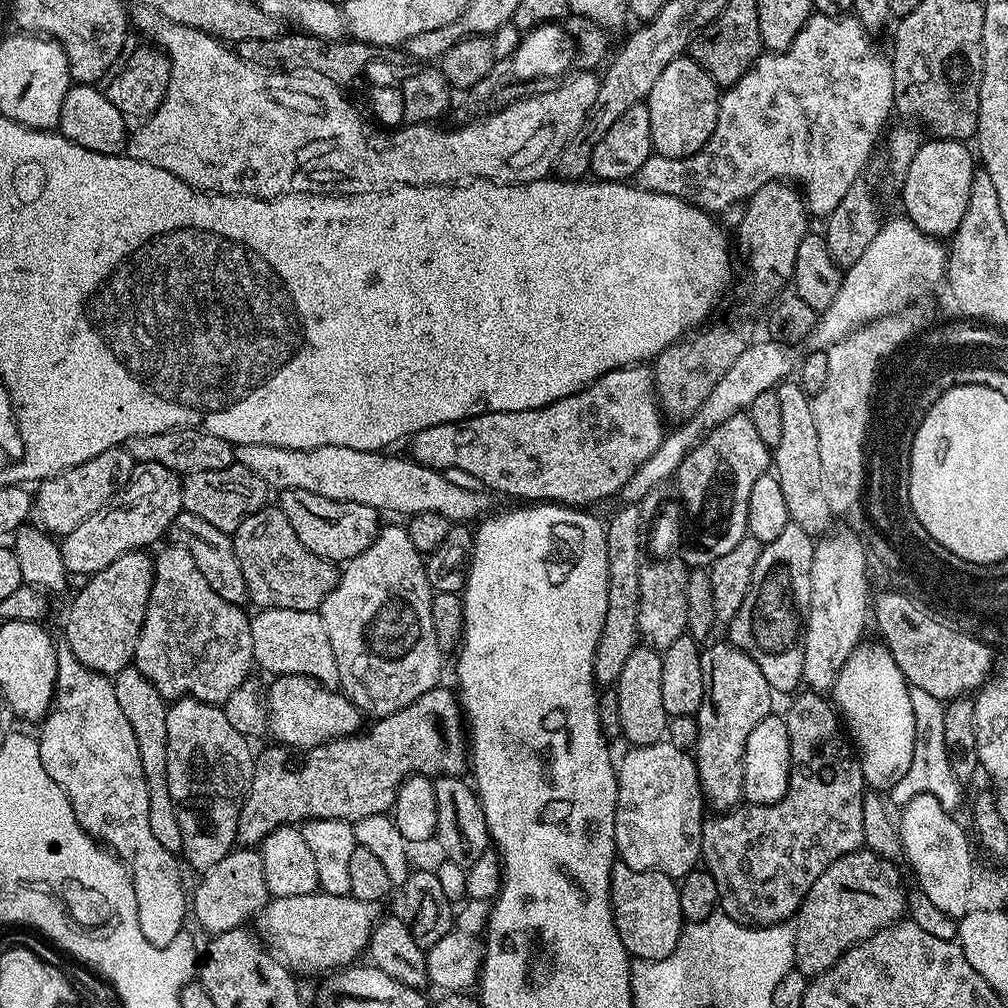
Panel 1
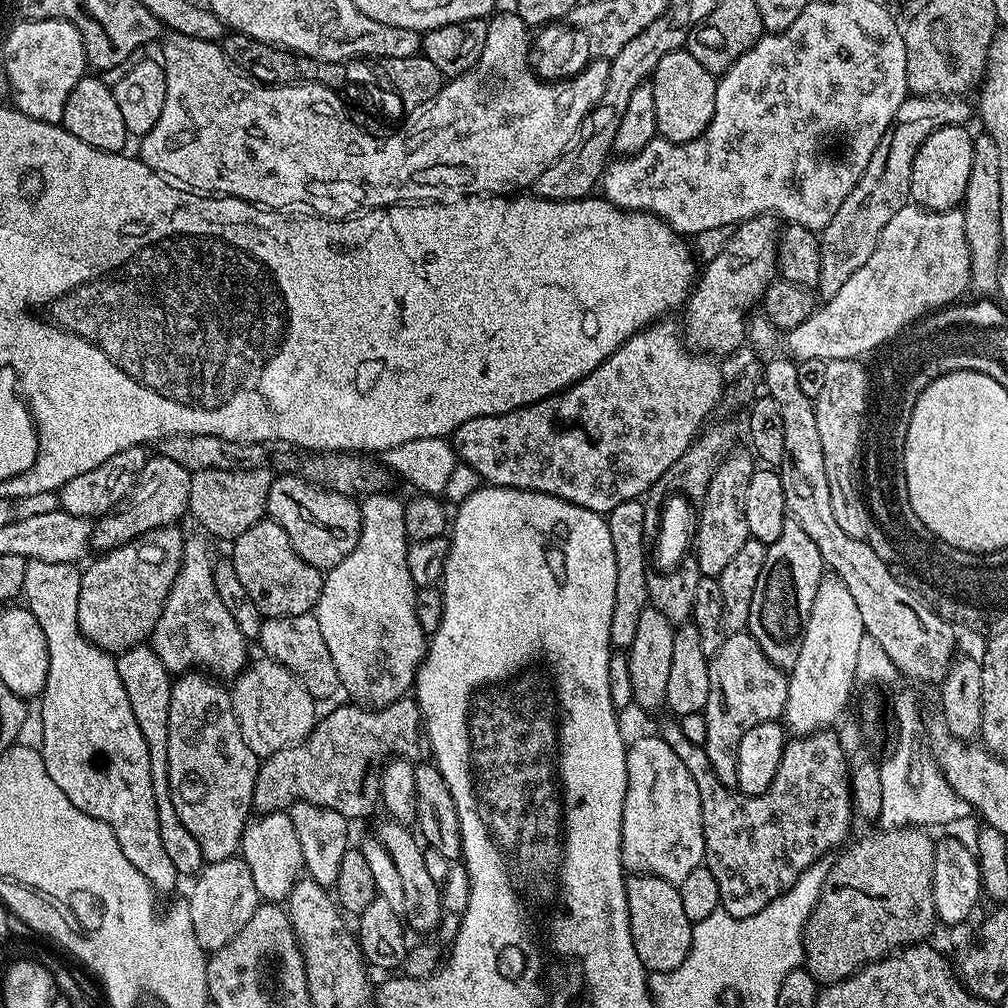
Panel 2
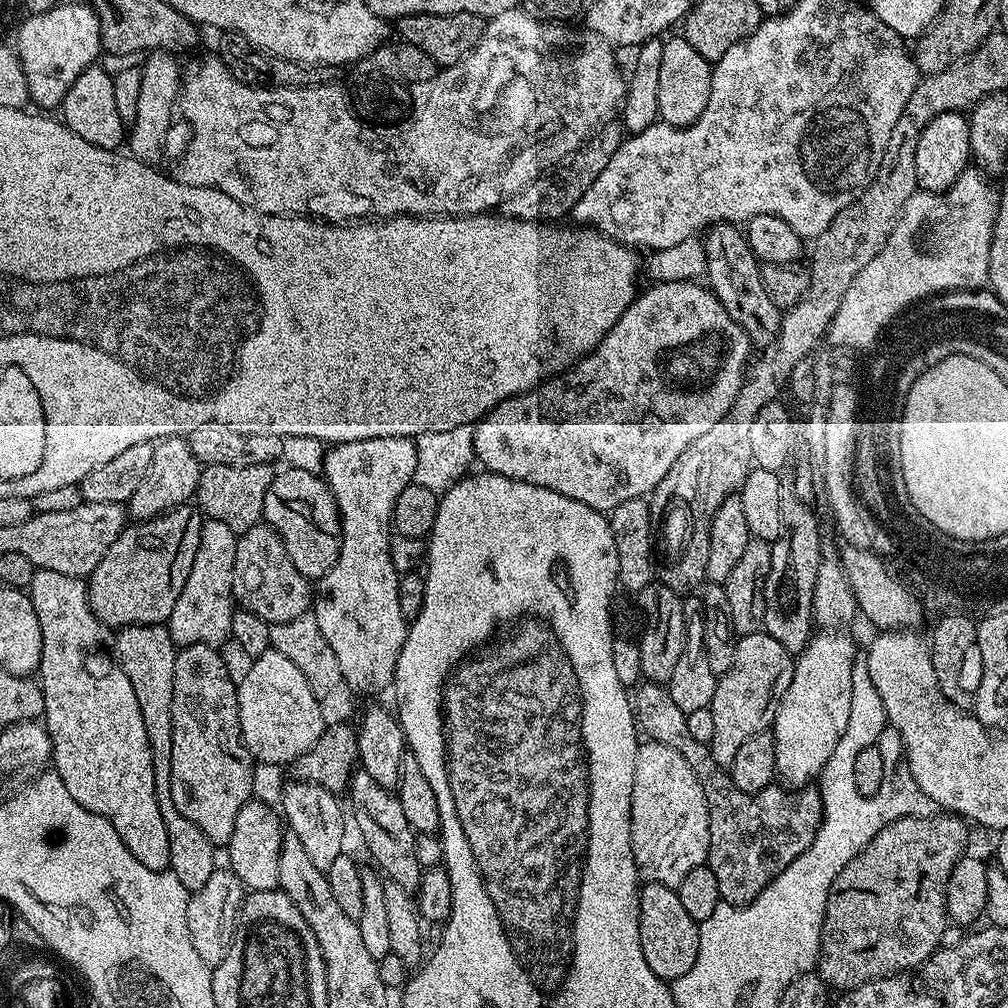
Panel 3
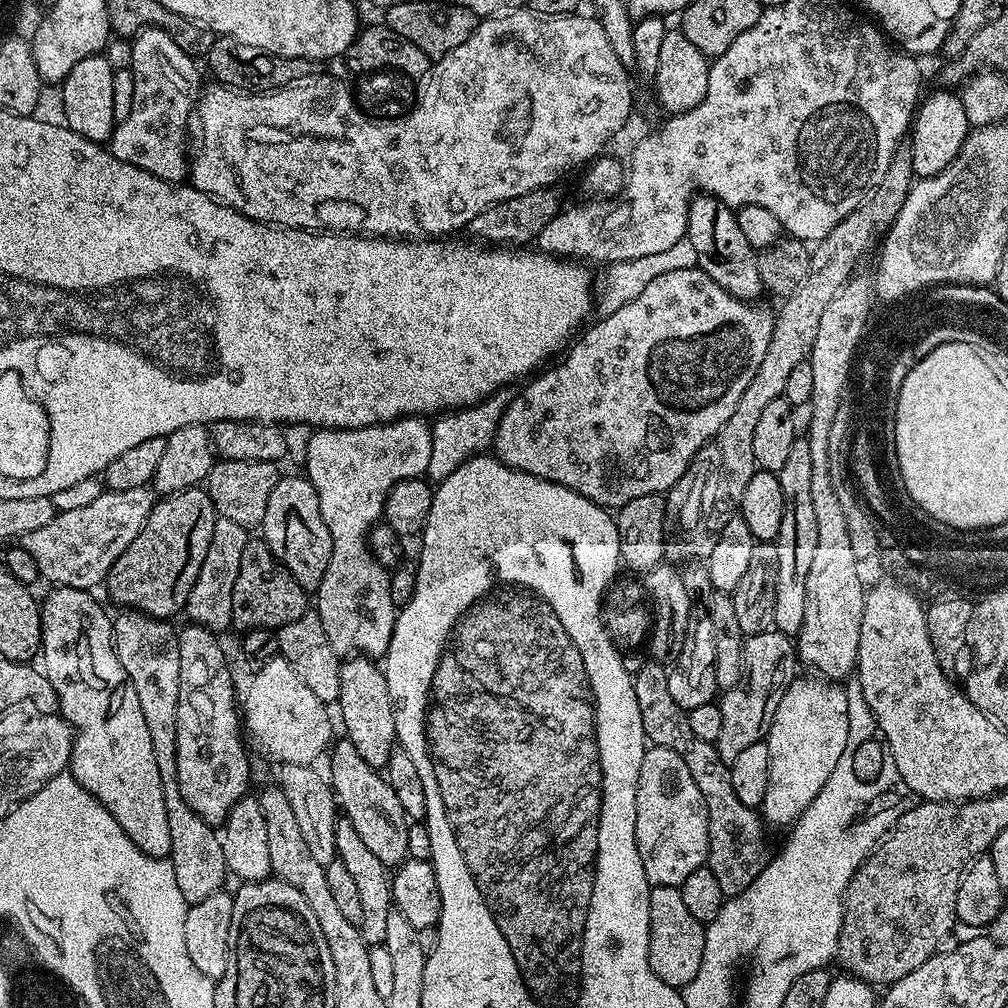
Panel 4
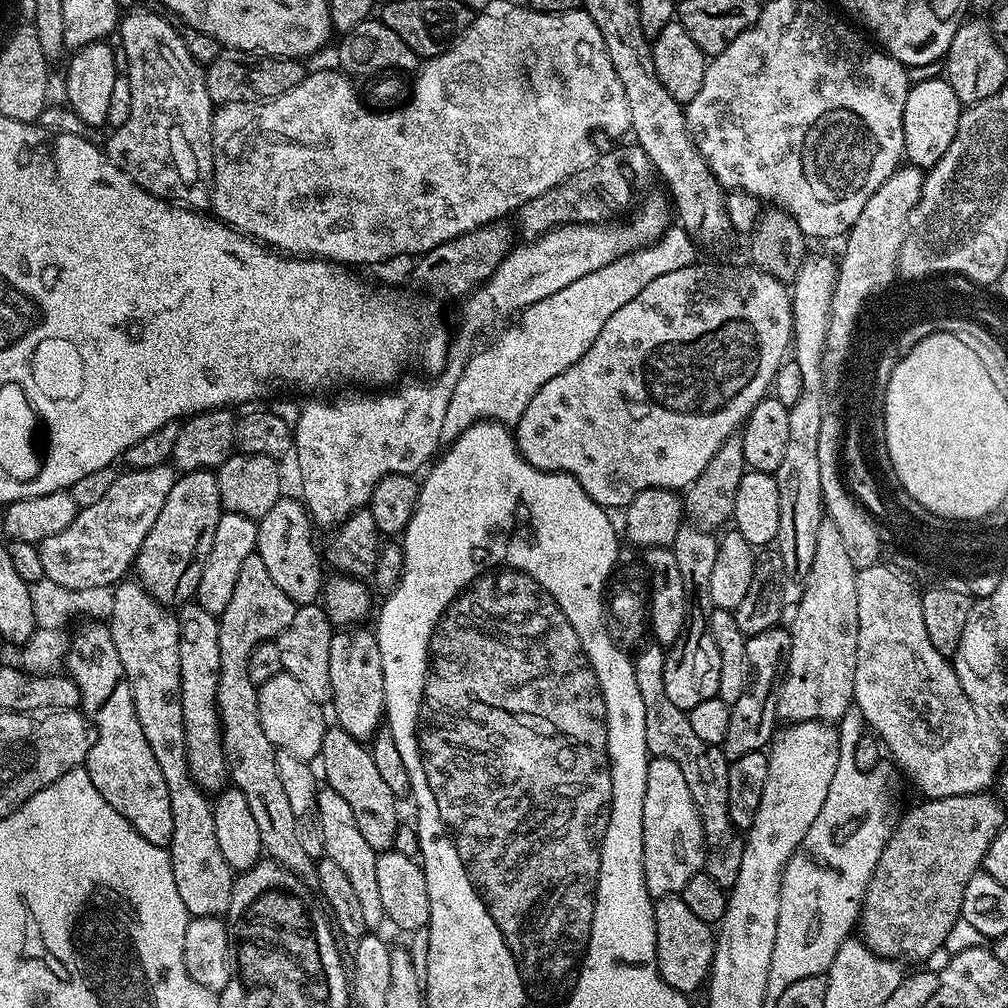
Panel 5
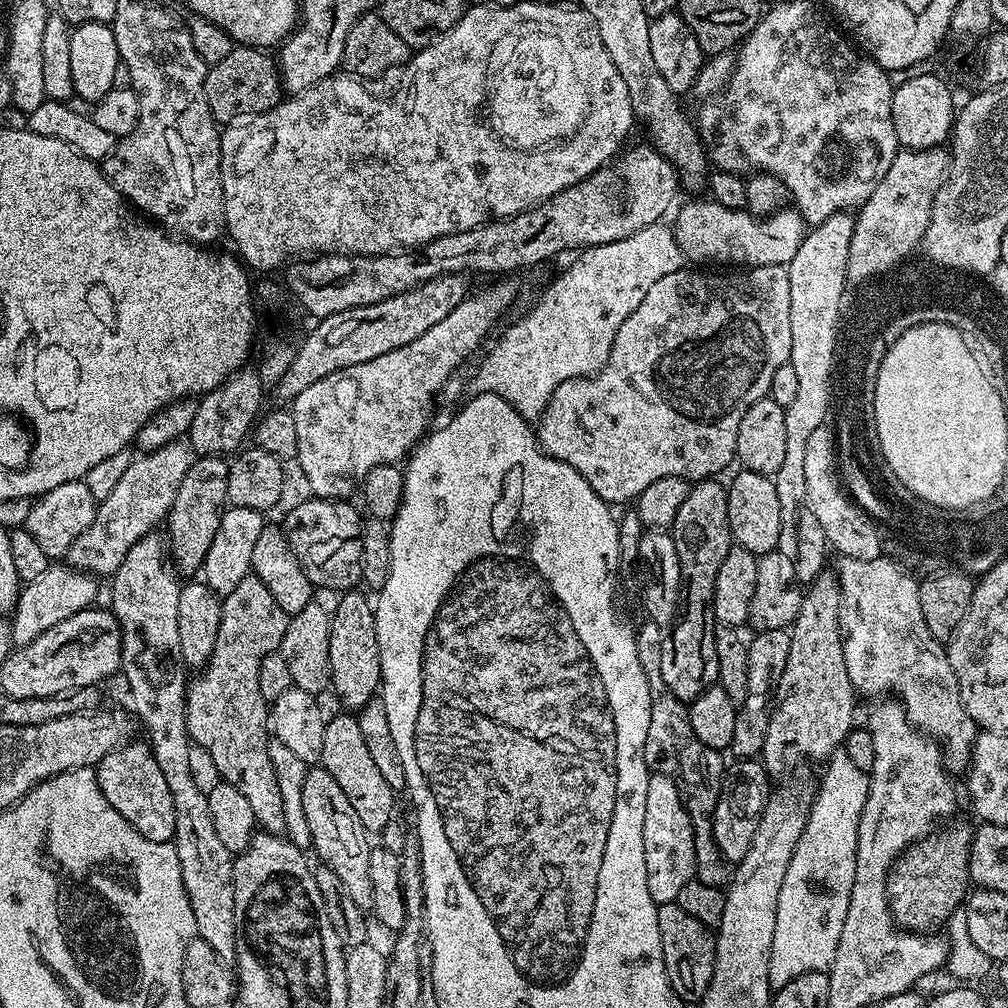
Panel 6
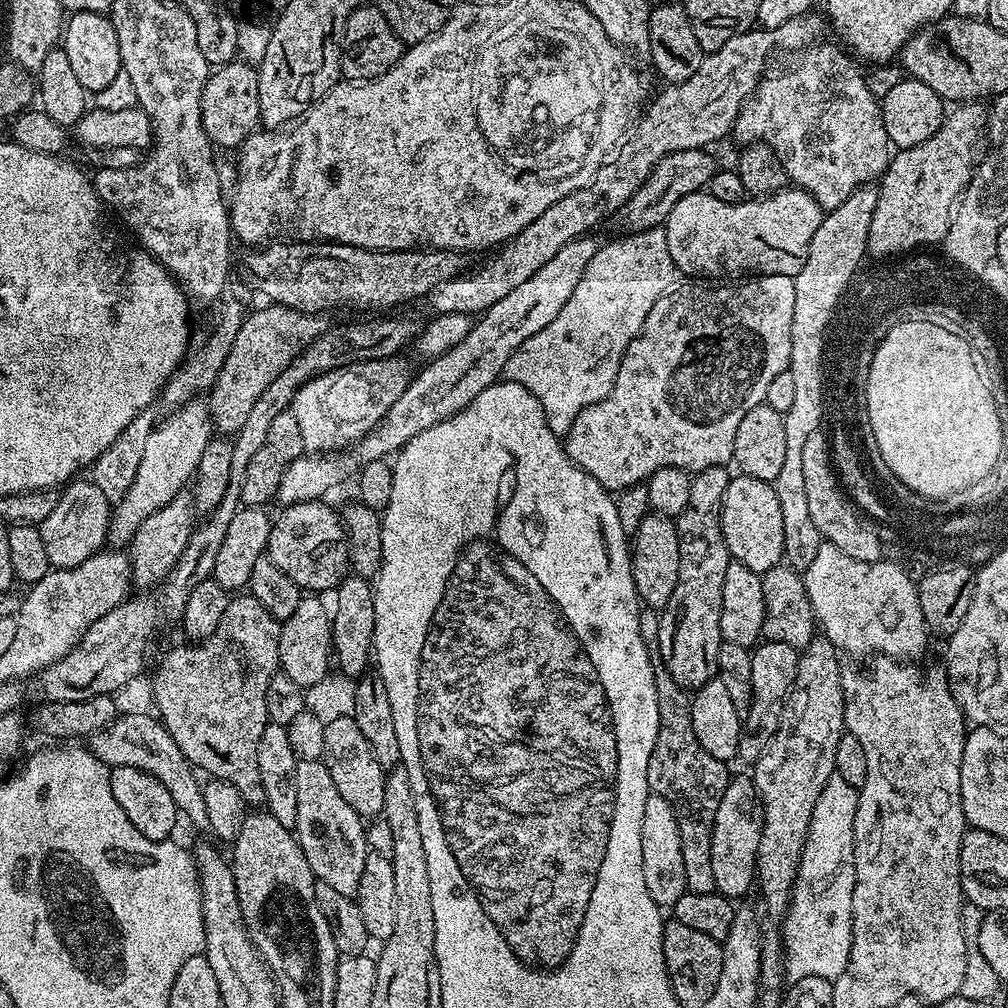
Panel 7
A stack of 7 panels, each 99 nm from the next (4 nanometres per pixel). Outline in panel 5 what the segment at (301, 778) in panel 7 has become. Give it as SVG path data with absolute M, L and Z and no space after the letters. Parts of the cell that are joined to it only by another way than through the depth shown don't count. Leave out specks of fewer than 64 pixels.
M327 786L321 787L316 794L316 820L320 823L320 833L324 843L324 856L338 862L338 867L346 874L346 878L354 885L358 903L362 909L362 918L369 930L376 930L380 923L385 923L386 917L382 910L382 897L378 891L376 857L374 851L366 842L366 837L358 830L358 821L350 811L350 805L342 799L338 790Z

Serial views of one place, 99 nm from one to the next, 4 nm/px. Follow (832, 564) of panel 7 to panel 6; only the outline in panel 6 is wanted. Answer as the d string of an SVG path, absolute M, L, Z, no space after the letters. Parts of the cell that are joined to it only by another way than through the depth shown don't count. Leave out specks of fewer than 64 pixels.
M843 558L839 563L840 626L844 635L846 674L850 674L852 687L861 697L898 698L908 715L908 721L940 745L940 750L944 753L945 769L952 774L963 773L972 762L972 747L976 742L978 729L960 697L960 683L956 671L950 666L947 647L936 640L934 634L930 634L926 618L922 618L917 577L887 558L874 562Z

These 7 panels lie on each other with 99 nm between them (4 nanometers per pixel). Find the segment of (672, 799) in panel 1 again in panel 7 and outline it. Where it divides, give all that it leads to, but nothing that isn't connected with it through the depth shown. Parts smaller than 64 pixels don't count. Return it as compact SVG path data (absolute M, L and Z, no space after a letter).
M656 794L648 795L646 810L642 810L642 874L646 877L646 890L650 890L650 898L654 898L662 910L672 909L678 898L688 891L678 812L666 797Z

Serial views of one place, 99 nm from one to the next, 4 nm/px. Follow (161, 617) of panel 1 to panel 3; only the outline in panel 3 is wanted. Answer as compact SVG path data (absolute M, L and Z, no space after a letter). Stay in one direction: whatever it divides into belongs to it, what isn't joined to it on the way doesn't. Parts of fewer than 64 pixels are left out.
M205 519L198 542L198 554L194 554L194 566L174 610L166 622L172 641L178 646L185 644L211 644L224 646L232 635L232 613L234 597L232 579L234 578L234 554L238 534L217 520Z

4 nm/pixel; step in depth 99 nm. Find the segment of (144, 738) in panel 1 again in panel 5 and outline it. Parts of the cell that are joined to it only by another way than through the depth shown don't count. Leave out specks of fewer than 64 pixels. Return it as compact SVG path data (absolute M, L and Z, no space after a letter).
M125 578L119 581L115 585L115 591L114 610L106 623L112 635L114 650L118 650L118 658L122 658L124 676L130 682L134 710L138 714L142 734L146 734L146 742L150 742L150 751L154 753L154 759L162 770L162 778L166 781L166 790L170 790L170 815L174 817L174 838L170 845L174 882L178 885L178 894L189 917L223 917L230 906L234 873L226 858L222 858L222 850L218 850L218 837L214 835L213 801L194 782L188 769L186 726L182 722L182 674L178 666L180 627L176 621L177 613L166 605L159 604L135 579Z

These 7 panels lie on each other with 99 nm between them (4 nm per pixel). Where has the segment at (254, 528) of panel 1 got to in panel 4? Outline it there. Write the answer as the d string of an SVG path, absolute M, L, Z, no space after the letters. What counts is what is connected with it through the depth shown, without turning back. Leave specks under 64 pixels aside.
M249 539L248 545L242 550L242 564L238 566L238 578L234 581L232 624L244 628L243 630L278 630L286 622L302 618L302 614L309 611L309 608L310 600L304 588L294 582L294 578L276 559L263 539Z

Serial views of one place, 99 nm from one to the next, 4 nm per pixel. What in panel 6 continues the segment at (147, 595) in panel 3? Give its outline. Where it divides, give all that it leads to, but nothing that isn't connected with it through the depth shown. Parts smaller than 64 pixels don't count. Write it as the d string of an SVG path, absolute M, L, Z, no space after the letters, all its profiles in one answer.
M196 456L186 478L182 478L182 486L178 486L174 506L166 517L166 529L172 562L181 577L195 577L192 575L203 569L206 550L210 550L210 542L214 542L214 534L218 534L218 522L222 522L222 514L228 504L228 465L229 461L222 456Z

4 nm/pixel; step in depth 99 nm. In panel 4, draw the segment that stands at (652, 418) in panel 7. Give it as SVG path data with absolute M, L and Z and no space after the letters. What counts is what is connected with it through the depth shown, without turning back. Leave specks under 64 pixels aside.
M698 267L690 270L670 270L670 274L658 274L658 278L654 278L654 282L650 282L650 286L646 286L646 290L642 290L642 294L638 294L638 298L626 302L618 310L607 313L600 318L604 320L598 321L580 341L577 339L567 349L566 355L563 357L565 360L557 368L545 367L543 371L533 375L527 381L529 384L525 386L521 396L513 395L509 399L494 435L496 459L502 461L507 468L515 468L518 472L525 472L540 480L548 480L551 484L560 484L563 488L574 490L580 496L585 496L587 500L594 501L595 504L610 510L619 509L620 506L634 498L669 491L672 486L668 472L656 474L656 470L652 470L652 474L650 474L638 458L634 460L634 452L642 454L642 434L648 426L648 410L650 412L658 410L662 406L662 402L668 404L668 428L676 428L676 424L680 424L680 404L684 404L684 412L688 412L688 408L692 408L692 428L684 428L684 432L688 432L688 448L668 448L668 452L699 452L703 444L712 439L712 435L724 425L726 418L730 418L730 414L734 414L734 406L738 406L738 398L742 398L746 386L750 386L752 373L758 370L758 366L770 346L774 323L773 313L771 311L768 313L764 308L752 307L756 306L747 300L739 300L738 297L722 290L722 286L718 286L718 282L714 282L714 278L707 276Z

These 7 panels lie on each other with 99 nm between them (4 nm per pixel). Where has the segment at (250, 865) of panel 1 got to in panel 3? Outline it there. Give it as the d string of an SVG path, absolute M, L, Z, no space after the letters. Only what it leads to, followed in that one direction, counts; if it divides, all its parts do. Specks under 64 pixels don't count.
M224 866L217 867L216 872L210 874L202 890L189 895L186 906L186 926L190 934L190 942L194 942L194 950L204 964L215 966L222 962L222 958L226 958L236 933L236 925L240 922L240 908L244 904L245 895L244 883Z

